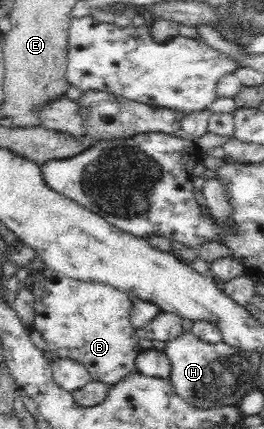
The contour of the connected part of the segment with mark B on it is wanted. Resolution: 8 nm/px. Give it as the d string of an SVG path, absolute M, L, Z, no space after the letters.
M44 268L31 281L35 298L32 328L47 342L53 358L76 360L88 368L92 381L116 384L134 371L142 348L129 321L133 298L117 288L98 281L81 281Z

